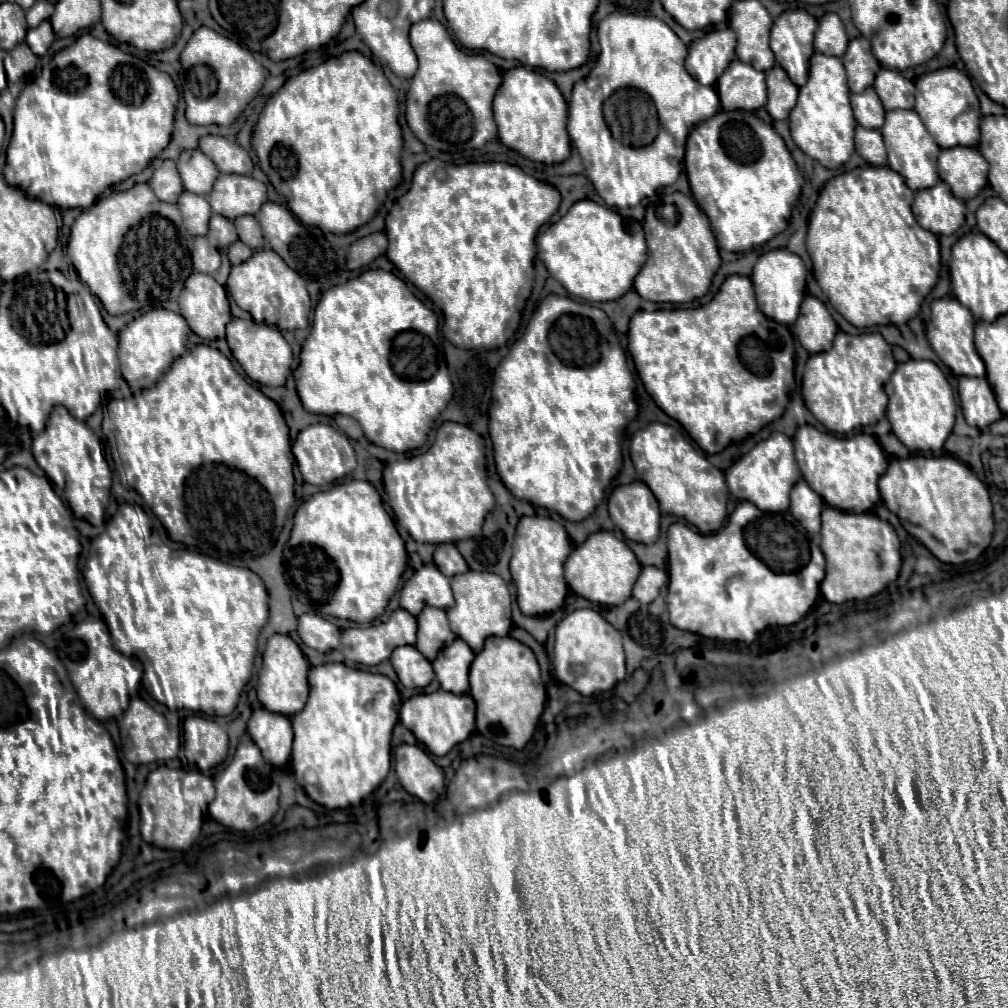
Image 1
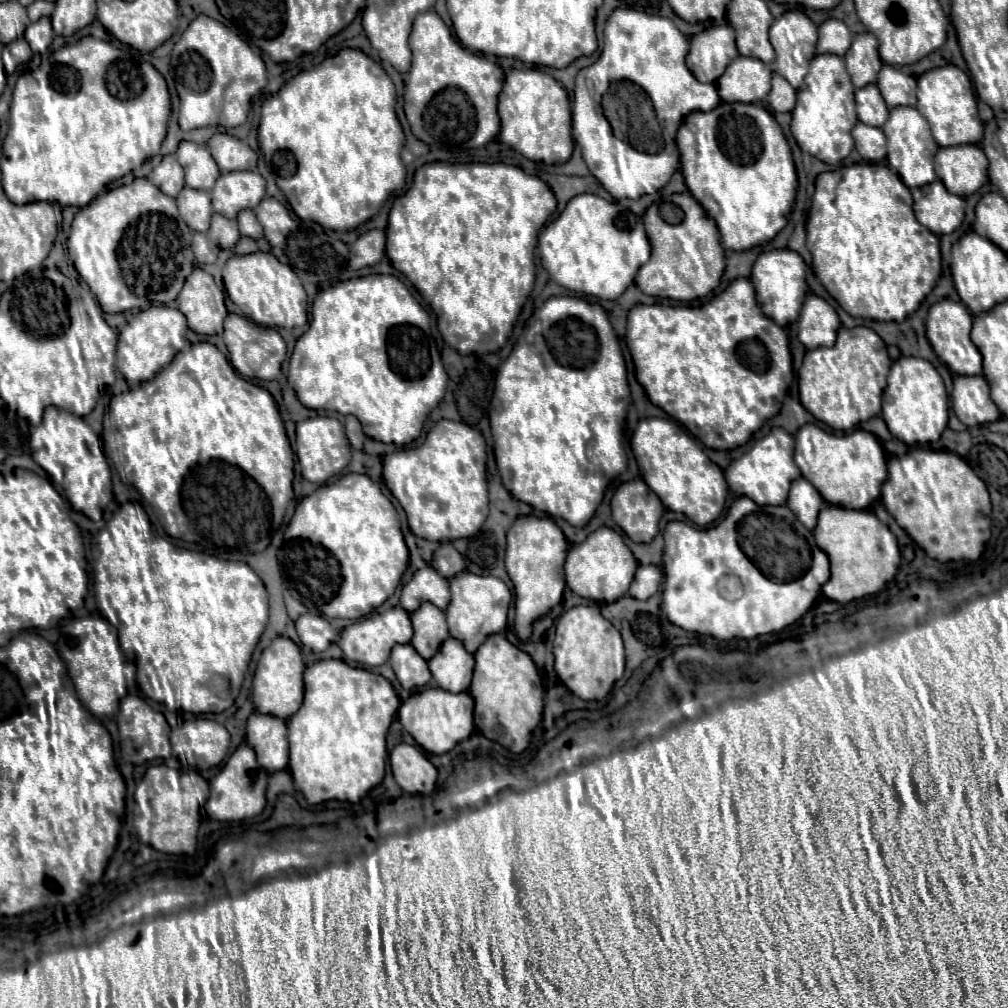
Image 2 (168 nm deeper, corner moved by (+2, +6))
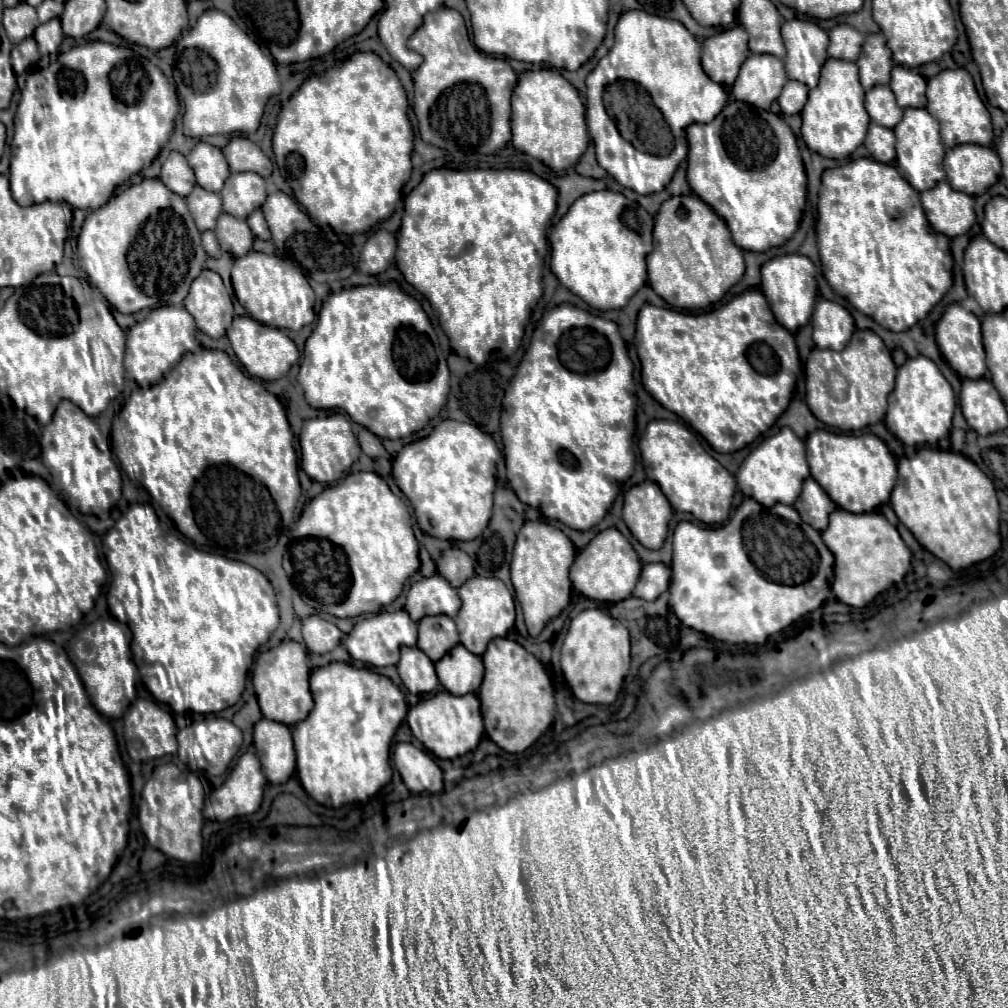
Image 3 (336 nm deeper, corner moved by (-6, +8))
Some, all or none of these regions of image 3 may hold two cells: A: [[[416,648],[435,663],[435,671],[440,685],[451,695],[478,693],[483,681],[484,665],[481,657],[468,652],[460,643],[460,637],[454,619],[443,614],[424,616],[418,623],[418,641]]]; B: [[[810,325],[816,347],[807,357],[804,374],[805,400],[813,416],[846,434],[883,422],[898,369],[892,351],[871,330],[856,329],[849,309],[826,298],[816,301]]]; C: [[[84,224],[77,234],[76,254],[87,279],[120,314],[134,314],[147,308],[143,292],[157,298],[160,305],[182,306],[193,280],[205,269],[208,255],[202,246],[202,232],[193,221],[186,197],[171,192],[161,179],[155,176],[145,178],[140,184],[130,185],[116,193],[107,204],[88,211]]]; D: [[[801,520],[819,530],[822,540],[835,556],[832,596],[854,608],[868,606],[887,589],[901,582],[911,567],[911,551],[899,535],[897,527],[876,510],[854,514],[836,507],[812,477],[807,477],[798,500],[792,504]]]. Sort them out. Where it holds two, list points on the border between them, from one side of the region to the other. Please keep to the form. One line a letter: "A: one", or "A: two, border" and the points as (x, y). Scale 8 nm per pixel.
A: two, border (460, 643), (454, 645), (435, 663)
B: two, border (856, 329), (842, 349), (815, 347)
C: one
D: two, border (836, 507), (830, 513), (828, 523), (821, 532)

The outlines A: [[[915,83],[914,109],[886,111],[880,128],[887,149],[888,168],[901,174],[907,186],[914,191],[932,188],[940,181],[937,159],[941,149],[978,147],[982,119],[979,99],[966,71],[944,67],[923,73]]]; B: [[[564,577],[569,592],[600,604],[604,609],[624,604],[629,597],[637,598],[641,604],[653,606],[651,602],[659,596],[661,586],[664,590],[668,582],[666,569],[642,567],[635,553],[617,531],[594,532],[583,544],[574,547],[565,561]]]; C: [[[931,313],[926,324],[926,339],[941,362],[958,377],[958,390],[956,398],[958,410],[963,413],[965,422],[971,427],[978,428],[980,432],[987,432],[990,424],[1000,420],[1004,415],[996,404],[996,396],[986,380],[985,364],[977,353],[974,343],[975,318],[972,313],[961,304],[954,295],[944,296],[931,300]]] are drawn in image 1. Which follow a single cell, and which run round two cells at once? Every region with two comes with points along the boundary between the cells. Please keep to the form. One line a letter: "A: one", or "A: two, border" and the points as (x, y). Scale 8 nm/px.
A: two, border (914, 109), (926, 130), (942, 148)
B: two, border (642, 567), (632, 586), (632, 596)
C: two, border (958, 377), (961, 375), (985, 377)

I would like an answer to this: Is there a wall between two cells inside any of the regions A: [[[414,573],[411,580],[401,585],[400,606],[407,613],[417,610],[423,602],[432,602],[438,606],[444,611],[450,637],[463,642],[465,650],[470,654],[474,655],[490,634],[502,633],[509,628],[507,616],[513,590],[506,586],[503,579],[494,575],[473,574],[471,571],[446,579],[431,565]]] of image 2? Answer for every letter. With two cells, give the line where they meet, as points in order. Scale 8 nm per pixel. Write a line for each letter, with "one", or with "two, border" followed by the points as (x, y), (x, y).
A: two, border (448, 579), (449, 600), (445, 610)

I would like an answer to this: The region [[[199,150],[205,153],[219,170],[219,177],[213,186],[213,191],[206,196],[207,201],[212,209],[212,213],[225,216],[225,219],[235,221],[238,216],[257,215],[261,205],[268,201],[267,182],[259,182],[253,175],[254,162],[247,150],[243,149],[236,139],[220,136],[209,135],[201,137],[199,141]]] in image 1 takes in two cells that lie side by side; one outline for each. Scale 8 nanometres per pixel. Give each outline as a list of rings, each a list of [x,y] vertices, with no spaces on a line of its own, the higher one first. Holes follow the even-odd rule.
[[[203,136],[199,141],[199,150],[214,162],[220,174],[253,175],[254,162],[235,138]]]
[[[220,174],[213,186],[213,191],[206,196],[207,201],[212,209],[212,213],[225,216],[225,219],[235,221],[238,216],[257,215],[261,205],[268,201],[267,182],[259,182],[255,180],[259,178],[255,175],[240,175],[240,174]]]

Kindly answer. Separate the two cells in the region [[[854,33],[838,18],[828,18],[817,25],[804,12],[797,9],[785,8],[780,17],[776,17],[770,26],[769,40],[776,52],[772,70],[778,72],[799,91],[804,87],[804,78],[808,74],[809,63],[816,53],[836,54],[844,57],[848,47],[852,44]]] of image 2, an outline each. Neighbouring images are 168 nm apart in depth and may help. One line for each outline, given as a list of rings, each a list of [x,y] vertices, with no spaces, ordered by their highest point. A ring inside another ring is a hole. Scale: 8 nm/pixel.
[[[785,8],[780,17],[776,17],[770,26],[769,40],[776,52],[772,70],[778,72],[799,91],[804,87],[804,78],[808,74],[809,63],[816,54],[816,42],[818,42],[818,25],[812,22],[804,12],[797,9]]]
[[[828,18],[818,25],[818,42],[816,53],[836,54],[844,57],[848,47],[852,44],[854,33],[838,18]]]

